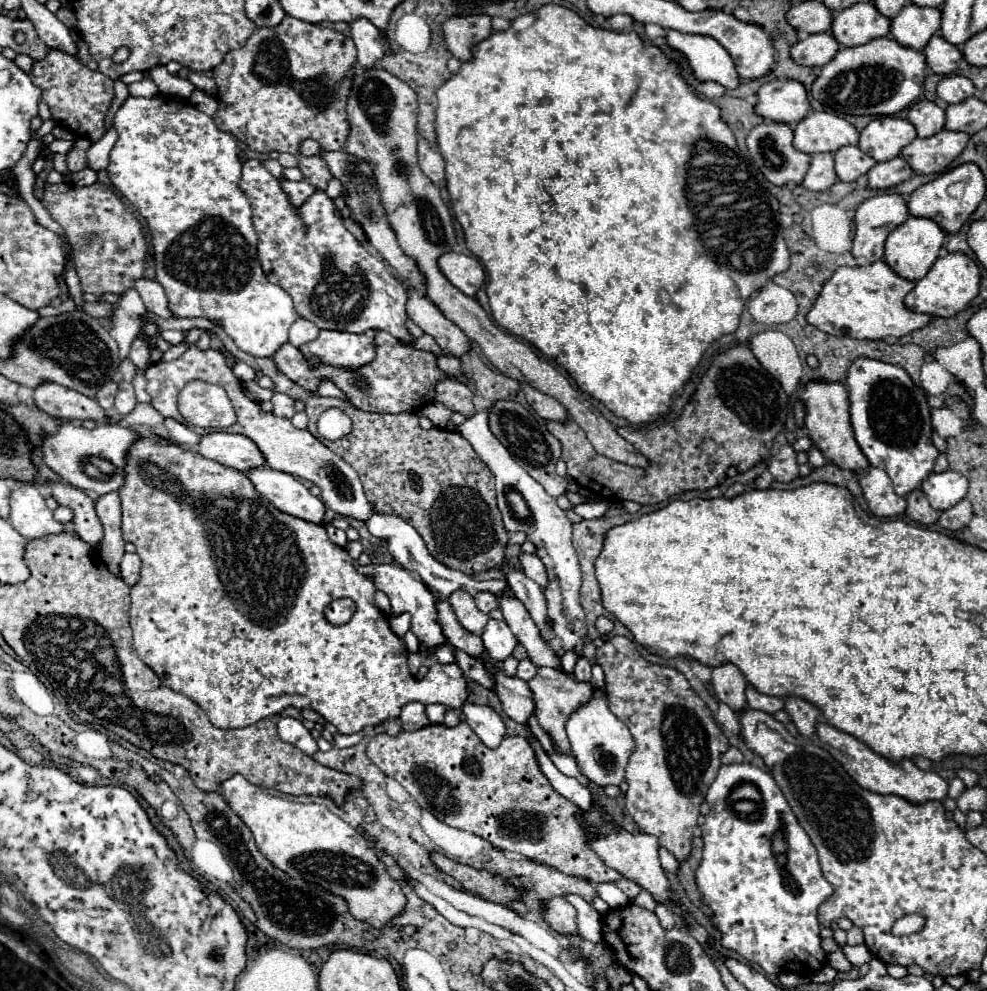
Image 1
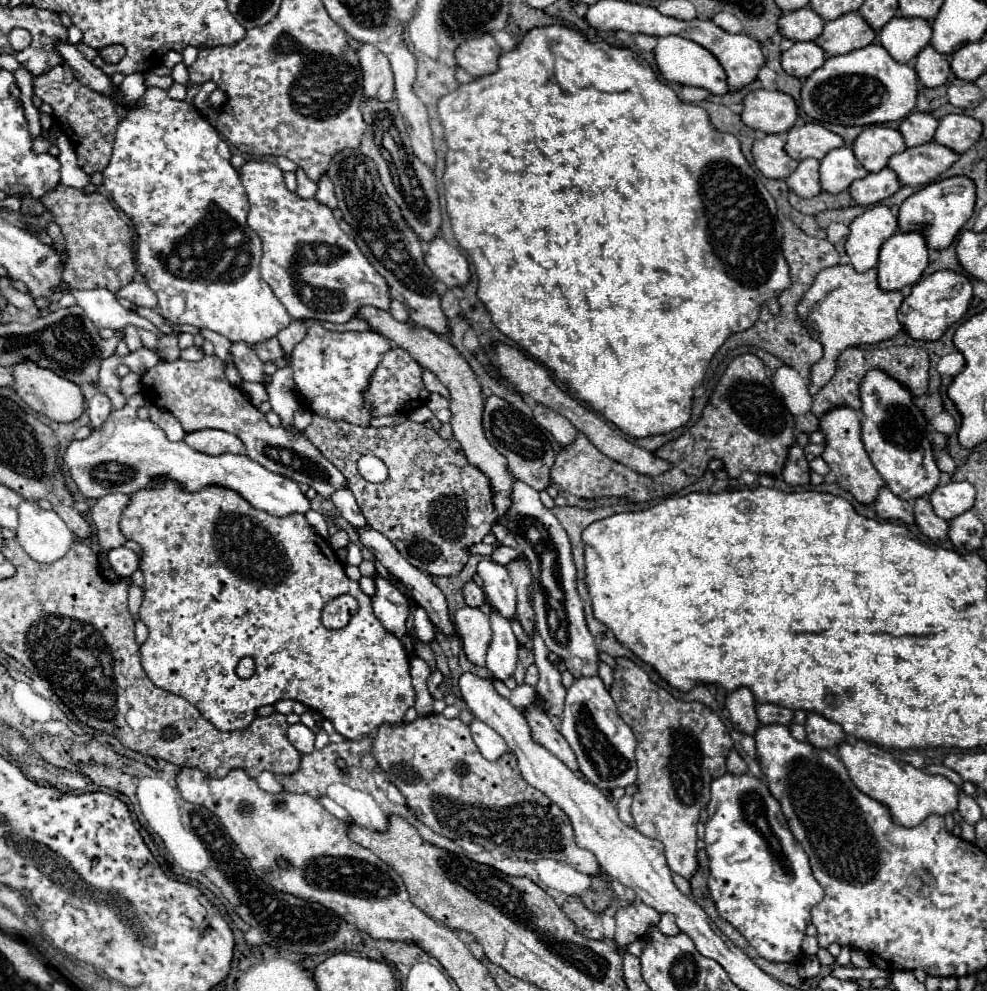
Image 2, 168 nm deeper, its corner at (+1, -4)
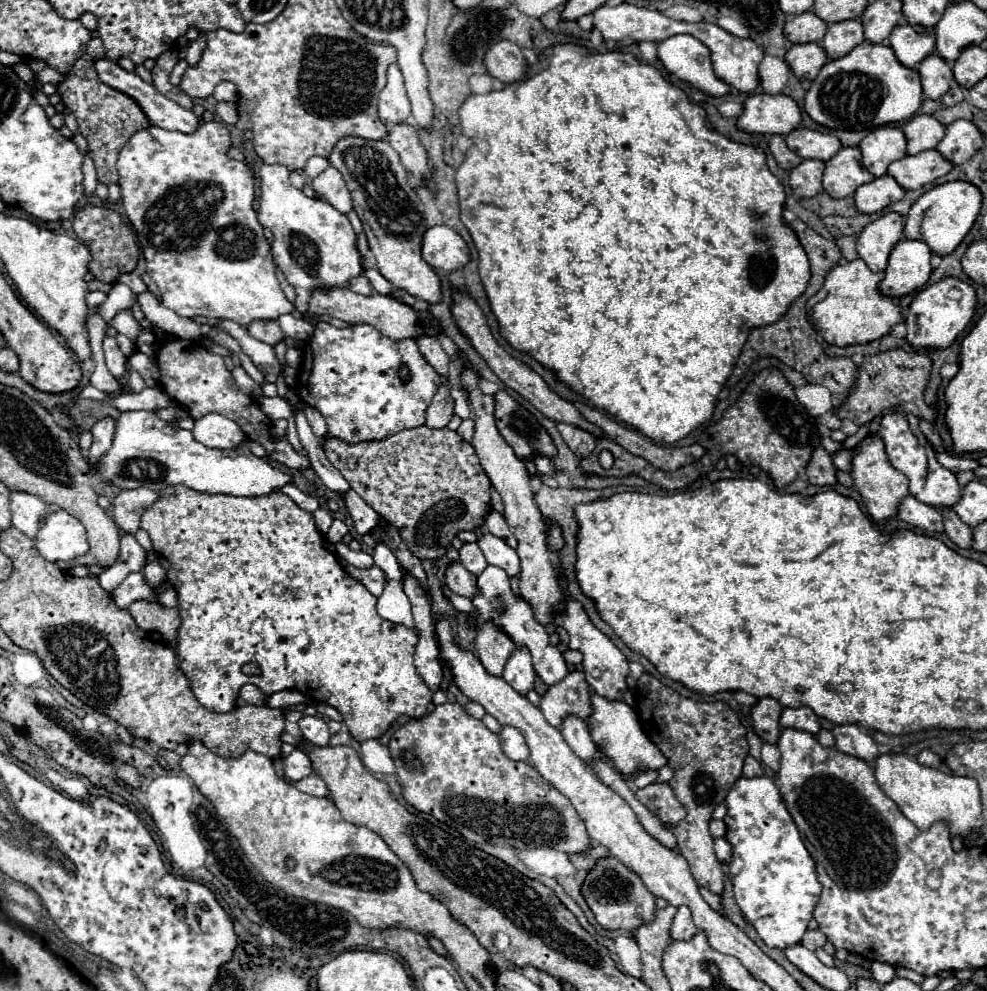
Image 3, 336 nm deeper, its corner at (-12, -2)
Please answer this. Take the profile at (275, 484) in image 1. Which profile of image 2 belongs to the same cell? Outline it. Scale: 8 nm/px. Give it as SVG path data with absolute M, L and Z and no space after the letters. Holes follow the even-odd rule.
M134 394L128 398L122 410L112 410L100 430L94 430L86 440L70 442L64 454L64 466L86 498L98 500L112 492L134 494L142 488L154 488L158 480L170 480L180 484L180 488L186 492L198 492L206 486L222 486L234 490L254 508L274 516L288 516L294 512L304 514L310 510L308 498L302 494L294 480L266 470L248 456L210 456L190 448L186 442L168 440L162 428L150 420L140 420L136 416L136 410L146 404L150 402L144 394Z

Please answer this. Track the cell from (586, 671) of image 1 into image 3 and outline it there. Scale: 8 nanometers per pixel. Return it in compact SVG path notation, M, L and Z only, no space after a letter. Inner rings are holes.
M591 694L591 714L585 718L587 730L591 734L593 744L599 748L599 752L609 758L613 768L623 776L639 776L643 772L659 770L667 764L663 760L663 754L651 744L647 734L643 732L639 724L637 712L623 700L609 700L599 694Z

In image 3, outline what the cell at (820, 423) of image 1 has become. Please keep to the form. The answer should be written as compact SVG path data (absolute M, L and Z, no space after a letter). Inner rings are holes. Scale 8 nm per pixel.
M867 434L851 452L853 452L851 476L855 482L855 490L861 494L871 518L877 522L885 522L887 518L897 514L899 500L909 494L909 486L907 486L909 480L889 464L883 448L883 440L879 438L879 434Z

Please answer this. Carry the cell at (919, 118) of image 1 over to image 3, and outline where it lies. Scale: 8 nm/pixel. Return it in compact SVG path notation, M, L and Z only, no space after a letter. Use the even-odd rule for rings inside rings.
M917 114L905 124L903 132L907 138L909 154L919 154L923 150L935 148L941 142L945 136L945 126L935 116Z

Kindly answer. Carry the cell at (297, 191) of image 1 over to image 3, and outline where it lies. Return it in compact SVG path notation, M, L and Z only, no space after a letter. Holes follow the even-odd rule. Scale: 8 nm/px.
M313 156L313 158L309 158L309 162L307 162L307 166L305 166L305 174L309 176L309 178L315 178L315 176L319 176L325 168L329 168L331 164L329 164L329 160L325 160L325 158L321 158L321 156Z

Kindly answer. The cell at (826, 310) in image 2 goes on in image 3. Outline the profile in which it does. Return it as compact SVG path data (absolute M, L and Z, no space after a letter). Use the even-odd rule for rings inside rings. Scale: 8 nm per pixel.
M861 258L839 264L827 274L823 288L809 300L817 304L811 306L811 312L807 308L813 326L827 344L853 346L873 342L889 334L897 324L905 322L899 302L879 292L879 282L883 280L883 276L883 272L871 272Z

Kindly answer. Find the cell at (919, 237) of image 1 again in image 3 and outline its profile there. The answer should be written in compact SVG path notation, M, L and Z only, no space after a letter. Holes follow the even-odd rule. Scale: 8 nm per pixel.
M901 240L895 244L895 248L891 250L891 256L889 256L889 264L885 268L885 278L881 280L879 284L879 290L881 294L885 296L893 296L893 298L901 298L905 294L911 294L919 288L923 288L931 276L931 248L923 242L923 240Z

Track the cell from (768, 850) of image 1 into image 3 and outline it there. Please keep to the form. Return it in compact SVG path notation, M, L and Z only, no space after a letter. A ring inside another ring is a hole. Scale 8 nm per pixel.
M741 776L725 798L727 826L725 840L733 848L729 874L733 882L735 902L745 918L755 926L767 946L789 948L801 942L813 910L821 896L815 860L807 852L801 834L787 812L781 792L767 776Z

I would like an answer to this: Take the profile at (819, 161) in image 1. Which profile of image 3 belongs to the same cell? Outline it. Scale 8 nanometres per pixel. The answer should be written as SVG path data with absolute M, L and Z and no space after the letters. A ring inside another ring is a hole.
M803 160L797 168L789 172L789 184L797 198L811 198L819 192L823 192L823 168L825 162L821 160Z

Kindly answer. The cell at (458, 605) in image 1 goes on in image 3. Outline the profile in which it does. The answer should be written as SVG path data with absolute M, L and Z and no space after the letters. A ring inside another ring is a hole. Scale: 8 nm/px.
M487 620L477 628L475 650L489 674L501 676L503 666L515 648L517 646L513 644L513 640L497 624L493 624L493 620Z

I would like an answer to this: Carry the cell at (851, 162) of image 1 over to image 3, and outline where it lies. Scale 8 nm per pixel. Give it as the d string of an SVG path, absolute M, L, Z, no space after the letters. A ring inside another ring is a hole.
M841 148L829 162L823 174L823 188L831 198L847 198L861 184L871 182L875 176L861 164L859 148Z

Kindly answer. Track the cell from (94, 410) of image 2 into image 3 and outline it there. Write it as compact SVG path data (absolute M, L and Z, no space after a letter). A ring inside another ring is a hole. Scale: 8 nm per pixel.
M103 416L101 420L95 422L95 426L91 428L93 434L93 444L89 448L89 460L93 466L97 466L99 456L103 456L103 452L107 452L111 448L113 442L113 432L115 432L115 420L111 416Z

